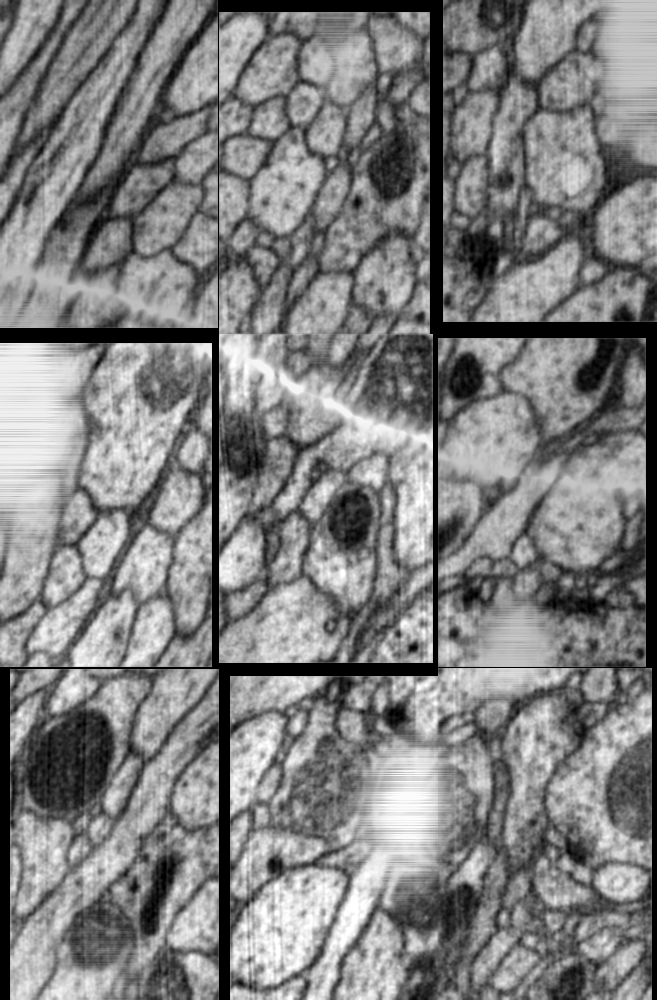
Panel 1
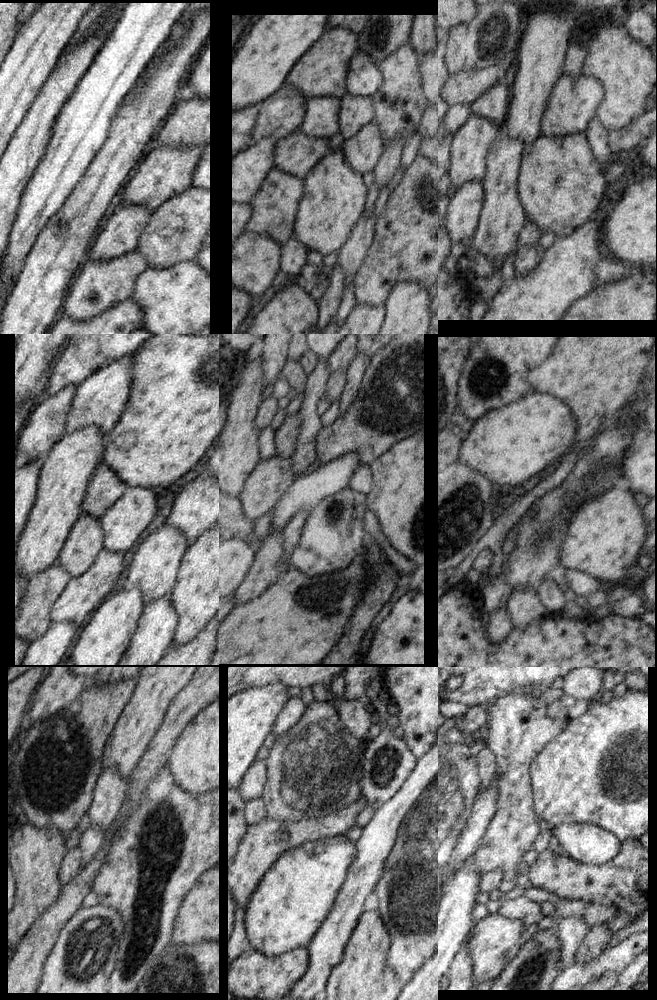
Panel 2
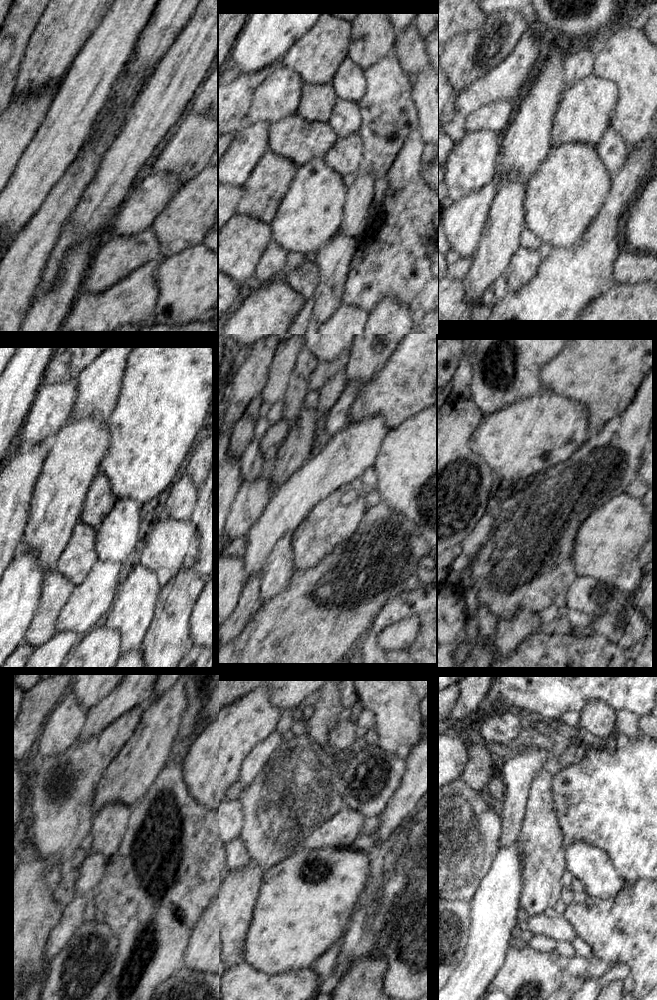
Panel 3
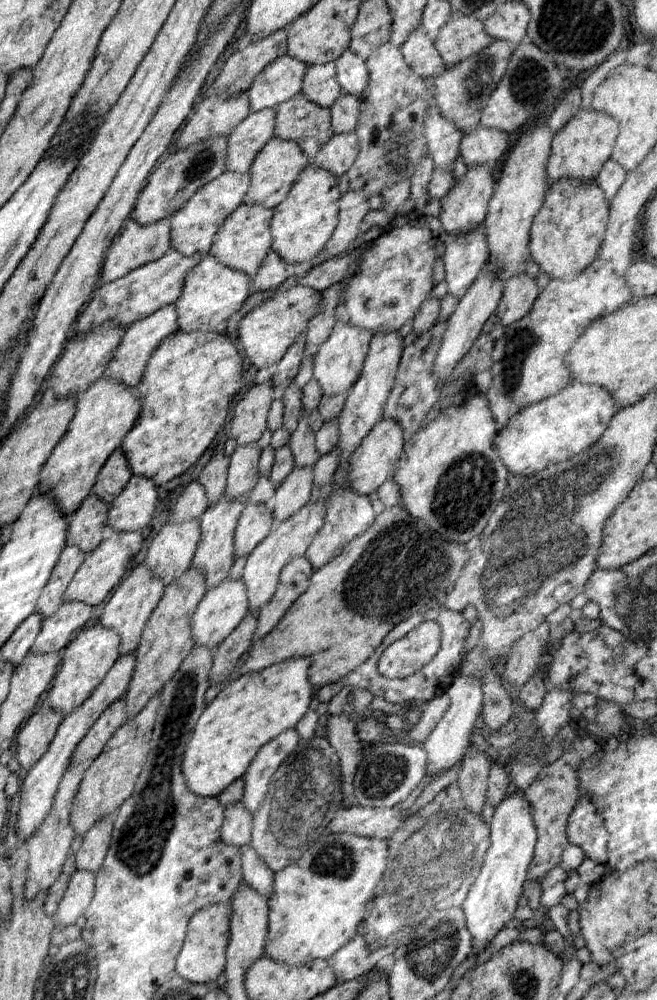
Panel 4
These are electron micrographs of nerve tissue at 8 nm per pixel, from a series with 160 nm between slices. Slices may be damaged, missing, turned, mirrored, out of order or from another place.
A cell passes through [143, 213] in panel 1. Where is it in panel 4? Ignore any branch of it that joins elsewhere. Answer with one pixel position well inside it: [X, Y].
[192, 229]

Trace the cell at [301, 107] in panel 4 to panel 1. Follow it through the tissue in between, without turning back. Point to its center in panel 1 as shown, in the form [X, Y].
[242, 156]

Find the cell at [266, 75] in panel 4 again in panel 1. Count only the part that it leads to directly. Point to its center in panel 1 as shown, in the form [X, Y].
[234, 118]

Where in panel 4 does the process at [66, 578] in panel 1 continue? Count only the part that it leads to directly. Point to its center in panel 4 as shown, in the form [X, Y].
[86, 528]

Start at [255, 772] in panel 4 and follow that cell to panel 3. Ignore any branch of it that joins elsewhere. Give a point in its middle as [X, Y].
[252, 765]

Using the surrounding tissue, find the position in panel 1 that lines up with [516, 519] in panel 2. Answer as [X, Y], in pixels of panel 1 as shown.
[517, 518]

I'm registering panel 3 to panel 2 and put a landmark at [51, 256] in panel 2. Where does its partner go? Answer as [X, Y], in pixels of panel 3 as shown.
[61, 254]

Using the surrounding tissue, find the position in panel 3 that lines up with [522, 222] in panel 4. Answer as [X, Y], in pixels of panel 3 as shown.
[524, 206]

